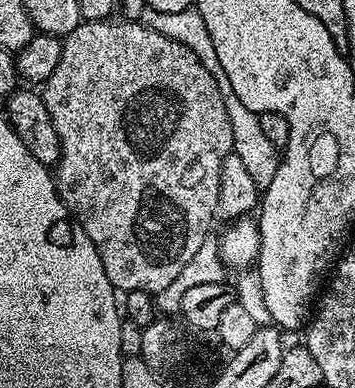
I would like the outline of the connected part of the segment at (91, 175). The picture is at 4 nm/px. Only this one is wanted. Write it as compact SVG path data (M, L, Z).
M113 17L110 19L82 21L78 25L78 29L74 29L68 35L63 36L62 57L58 57L58 67L54 69L54 73L50 73L50 77L42 85L42 94L44 104L46 105L46 113L50 113L50 117L54 121L54 129L58 129L58 141L60 142L60 159L56 162L54 168L56 188L60 194L60 199L68 206L68 214L79 223L81 229L86 233L86 237L90 237L94 249L98 249L98 257L102 261L102 269L106 269L106 277L110 277L113 287L120 293L130 291L151 291L155 293L166 289L166 285L170 285L170 281L174 281L174 277L178 277L178 273L182 273L182 269L186 269L190 257L194 257L194 253L198 253L198 249L202 249L202 245L209 242L210 235L208 235L208 230L212 227L212 219L215 220L217 218L216 206L218 205L218 185L220 184L220 174L222 173L222 161L228 155L233 154L230 113L226 113L226 101L222 101L222 93L218 89L218 81L214 81L214 77L210 77L210 69L206 69L206 65L202 65L202 61L198 61L198 57L186 45L182 45L178 41L174 41L154 29L150 29L143 21L137 21L132 17Z

